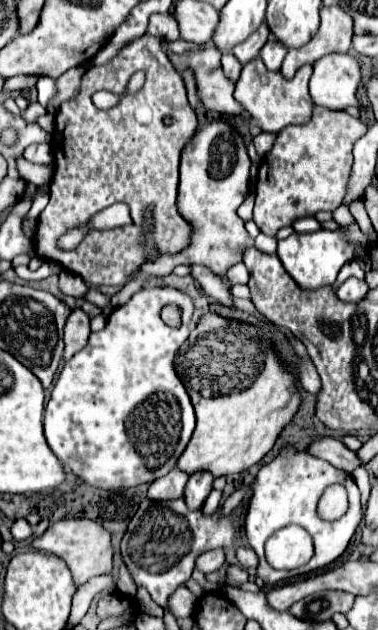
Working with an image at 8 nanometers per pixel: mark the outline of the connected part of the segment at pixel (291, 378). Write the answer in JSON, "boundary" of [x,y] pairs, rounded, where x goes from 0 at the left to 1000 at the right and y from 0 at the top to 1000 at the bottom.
{"boundary":[[[574,497],[532,500],[521,519],[463,563],[463,589],[495,611],[495,624],[521,659],[511,694],[468,732],[468,744],[489,748],[495,754],[553,748],[563,757],[595,757],[685,735],[717,716],[733,690],[775,665],[796,640],[775,583],[733,570],[728,557],[717,554],[717,519],[696,513],[653,516],[590,506]]]}

